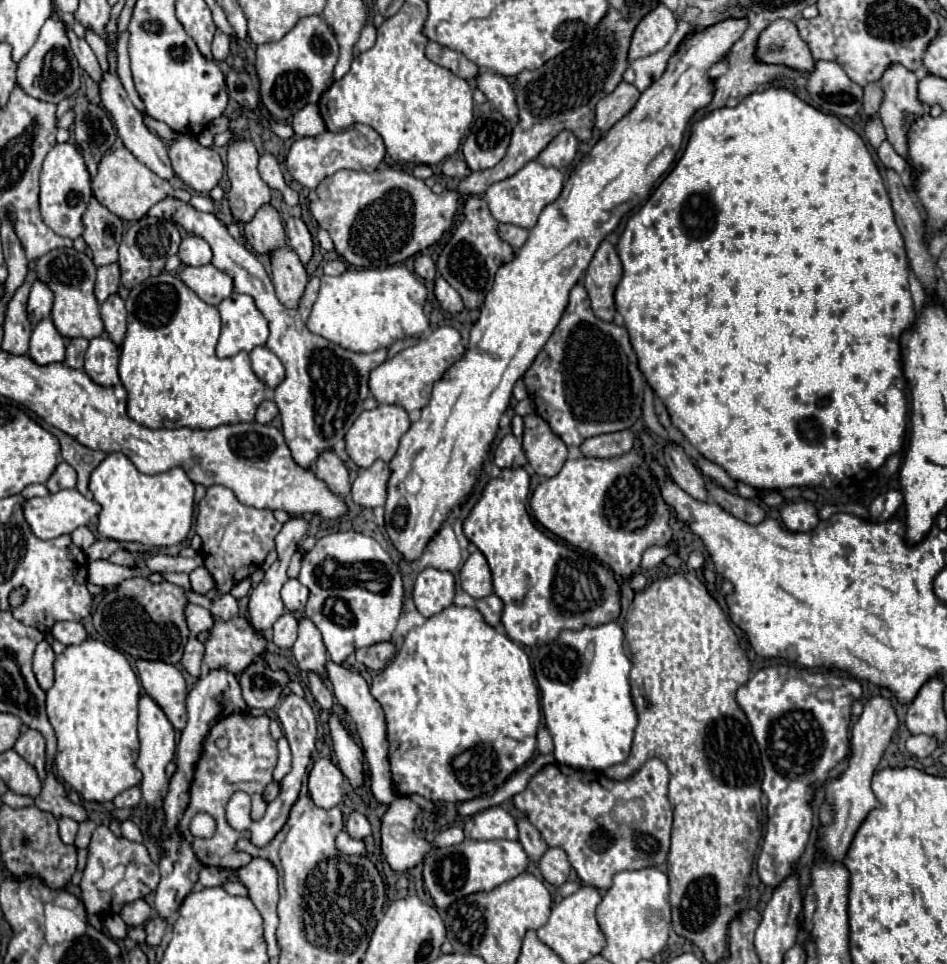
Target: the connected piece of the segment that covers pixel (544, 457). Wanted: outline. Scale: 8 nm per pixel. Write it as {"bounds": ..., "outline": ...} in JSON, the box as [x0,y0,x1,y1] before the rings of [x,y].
{"bounds":[523,414,567,478],"outline":[[[527,414],[523,430],[523,450],[531,468],[545,478],[555,476],[567,460],[567,446],[551,432],[539,414]]]}

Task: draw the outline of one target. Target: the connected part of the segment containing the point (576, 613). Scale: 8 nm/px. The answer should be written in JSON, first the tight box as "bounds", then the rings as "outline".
{"bounds":[463,468,621,648],"outline":[[[523,468],[501,470],[501,476],[485,486],[481,500],[463,522],[465,536],[483,552],[491,566],[493,592],[505,606],[501,622],[509,638],[529,648],[541,648],[545,642],[553,642],[561,630],[581,630],[585,626],[599,626],[617,620],[621,612],[621,588],[609,566],[589,552],[577,550],[539,532],[531,522],[525,502],[529,502],[529,474]]]}

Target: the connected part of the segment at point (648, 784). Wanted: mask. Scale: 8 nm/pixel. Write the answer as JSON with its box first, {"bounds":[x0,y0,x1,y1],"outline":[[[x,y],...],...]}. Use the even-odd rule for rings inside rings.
{"bounds":[513,758,671,890],"outline":[[[651,758],[627,780],[611,780],[599,772],[577,772],[563,764],[547,764],[535,776],[529,778],[529,784],[523,792],[513,796],[513,806],[541,832],[543,840],[549,846],[565,850],[571,866],[585,886],[597,890],[607,890],[611,880],[621,870],[641,870],[649,866],[661,866],[669,852],[669,832],[671,832],[671,804],[667,800],[667,782],[669,770],[659,758]],[[619,798],[641,798],[645,802],[645,816],[637,824],[619,824],[613,820],[613,806]]]}

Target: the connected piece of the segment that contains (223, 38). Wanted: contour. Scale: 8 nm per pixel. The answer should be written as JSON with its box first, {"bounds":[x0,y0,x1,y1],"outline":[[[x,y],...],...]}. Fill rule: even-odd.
{"bounds":[213,30,229,60],"outline":[[[217,30],[215,38],[213,38],[213,58],[225,60],[227,54],[229,54],[229,36],[223,34],[221,30]]]}

